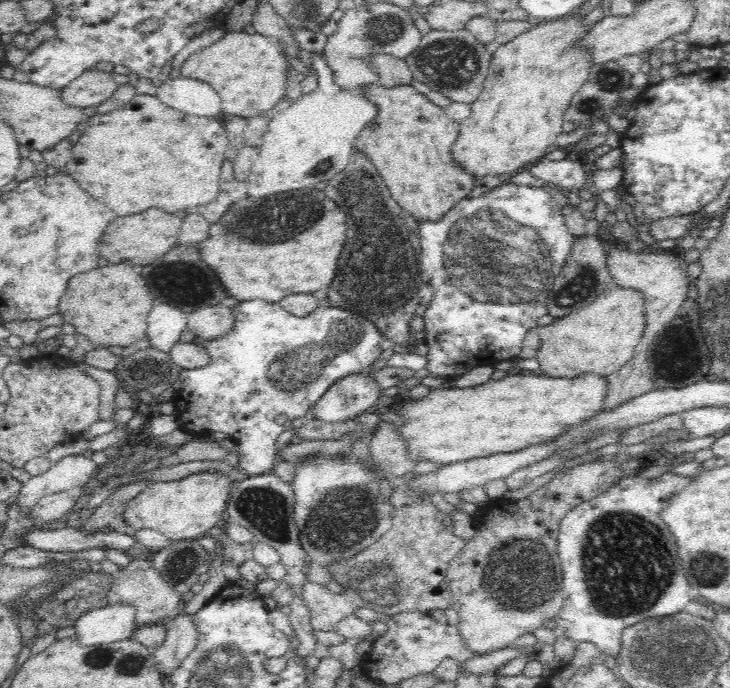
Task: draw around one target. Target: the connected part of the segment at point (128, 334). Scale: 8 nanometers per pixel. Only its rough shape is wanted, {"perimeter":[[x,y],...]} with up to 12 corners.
{"perimeter":[[129,261],[69,280],[58,312],[96,348],[144,338],[155,300]]}

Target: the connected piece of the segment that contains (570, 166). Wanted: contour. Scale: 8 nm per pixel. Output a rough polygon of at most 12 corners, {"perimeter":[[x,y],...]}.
{"perimeter":[[544,157],[526,168],[550,186],[585,190],[589,166]]}

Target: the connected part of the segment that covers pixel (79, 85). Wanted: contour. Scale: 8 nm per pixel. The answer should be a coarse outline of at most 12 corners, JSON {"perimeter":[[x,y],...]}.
{"perimeter":[[93,67],[64,86],[68,106],[97,107],[116,92],[111,73]]}

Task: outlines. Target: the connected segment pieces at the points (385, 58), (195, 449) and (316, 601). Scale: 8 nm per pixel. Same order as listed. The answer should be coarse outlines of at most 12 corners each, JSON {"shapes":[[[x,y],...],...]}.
{"shapes":[[[374,55],[369,66],[386,88],[416,82],[408,63]],[[190,441],[161,458],[158,467],[194,460],[225,460],[216,441]],[[307,581],[302,597],[312,627],[333,632],[337,623],[354,615],[347,595]]]}

